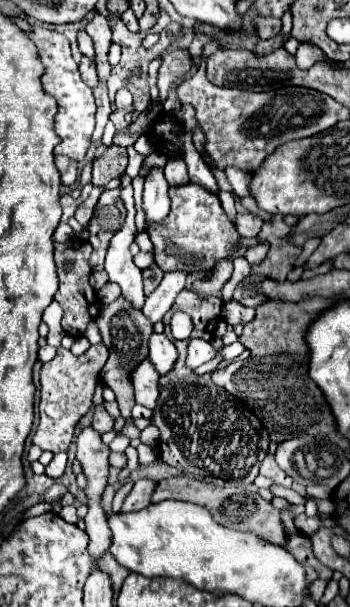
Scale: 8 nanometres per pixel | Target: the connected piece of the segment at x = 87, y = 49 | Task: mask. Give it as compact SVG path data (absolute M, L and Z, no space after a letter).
M81 30L77 35L77 43L80 52L95 62L95 51L93 41L85 30Z

